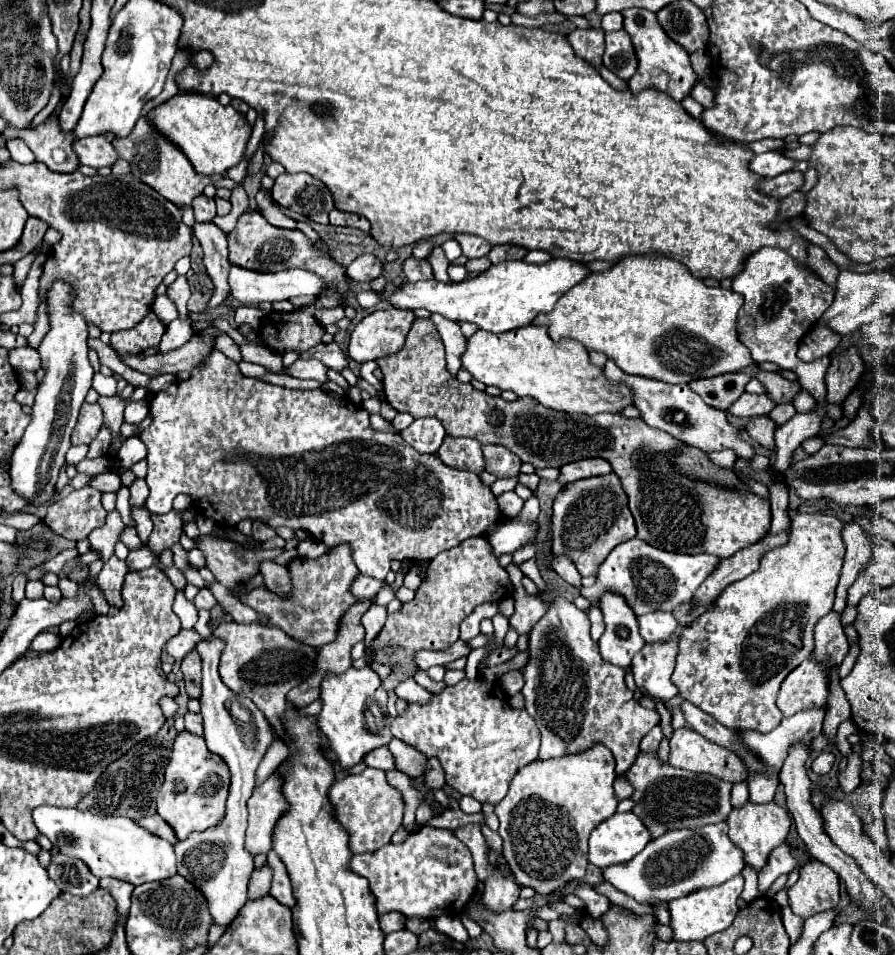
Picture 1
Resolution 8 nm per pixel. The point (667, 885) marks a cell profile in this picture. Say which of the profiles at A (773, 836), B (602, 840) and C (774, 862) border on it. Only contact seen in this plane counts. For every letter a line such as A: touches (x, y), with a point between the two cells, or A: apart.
A: touches (735, 844)
B: touches (630, 858)
C: apart

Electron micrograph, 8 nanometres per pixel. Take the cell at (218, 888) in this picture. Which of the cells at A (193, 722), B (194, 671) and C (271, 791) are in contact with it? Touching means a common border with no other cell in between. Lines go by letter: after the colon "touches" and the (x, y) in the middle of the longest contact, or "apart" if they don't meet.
A: touches (203, 723)
B: touches (201, 671)
C: touches (247, 822)

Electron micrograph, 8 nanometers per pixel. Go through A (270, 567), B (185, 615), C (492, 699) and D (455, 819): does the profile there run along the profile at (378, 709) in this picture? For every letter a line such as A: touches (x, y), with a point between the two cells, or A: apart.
A: apart
B: apart
C: touches (390, 730)
D: apart

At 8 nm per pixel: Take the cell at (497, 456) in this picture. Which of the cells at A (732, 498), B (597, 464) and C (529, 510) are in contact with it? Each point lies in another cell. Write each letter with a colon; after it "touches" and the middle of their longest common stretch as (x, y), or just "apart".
A: touches (505, 447)
B: apart
C: apart

